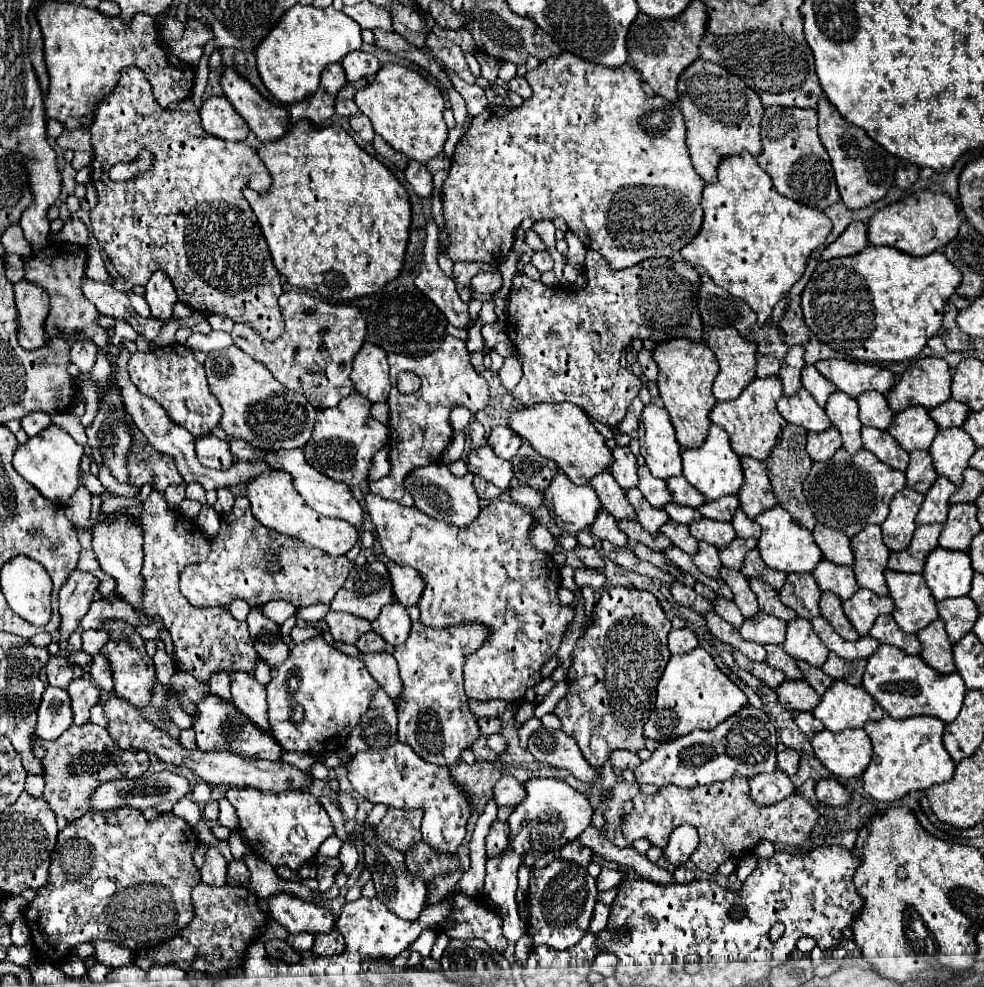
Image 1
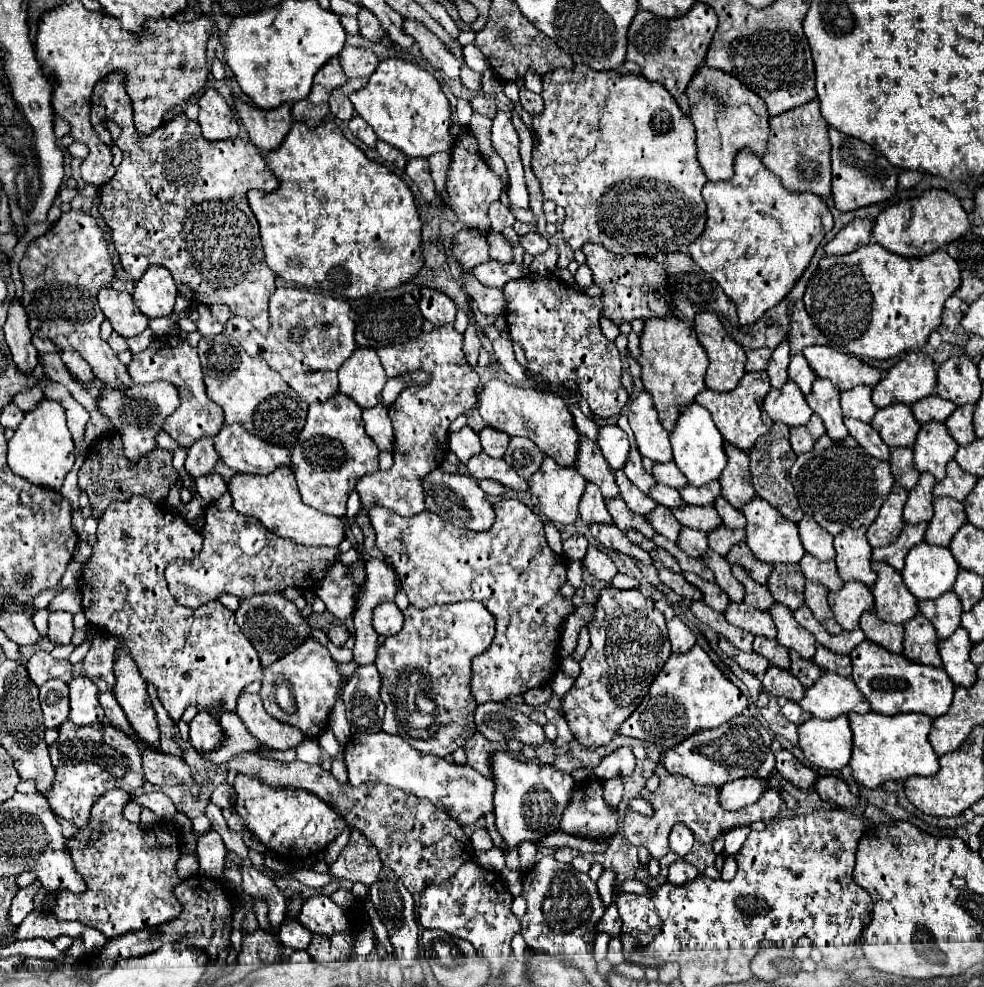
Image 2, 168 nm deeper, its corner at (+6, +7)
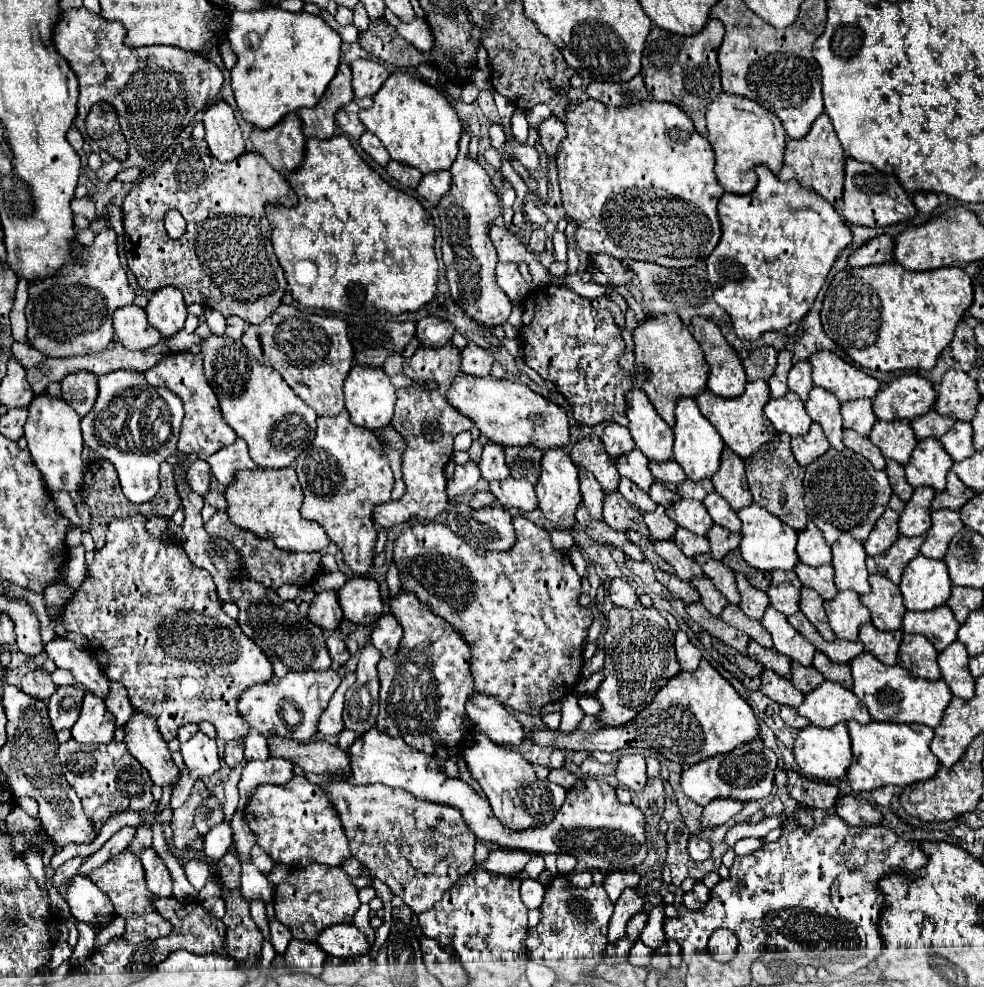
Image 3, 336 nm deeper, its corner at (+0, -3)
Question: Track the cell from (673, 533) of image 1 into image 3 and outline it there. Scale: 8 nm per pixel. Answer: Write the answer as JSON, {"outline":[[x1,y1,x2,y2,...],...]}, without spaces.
{"outline":[[657,506,655,512,643,514,643,518,645,518,645,524,649,528,649,536,653,540,667,540,677,530,677,524,665,514,663,506]]}

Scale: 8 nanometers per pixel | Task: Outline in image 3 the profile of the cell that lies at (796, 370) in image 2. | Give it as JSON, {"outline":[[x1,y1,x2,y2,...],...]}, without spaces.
{"outline":[[801,360,789,372,789,390,795,392,795,394,799,394,799,398,805,402,811,388,813,388,811,364,809,364,809,360]]}

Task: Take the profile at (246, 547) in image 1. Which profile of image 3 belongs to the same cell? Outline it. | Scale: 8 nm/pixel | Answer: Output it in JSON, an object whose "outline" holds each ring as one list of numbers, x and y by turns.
{"outline":[[217,512,209,522,205,522,205,530,211,536,221,536,221,538,227,538,229,542,233,542,239,548,239,554,247,556,247,558,243,558,247,562,247,574,253,580,263,582,271,590,277,590,285,582,291,582,295,586,307,586,307,584,313,582,313,578,321,570,321,554,319,552,285,552,285,550,279,550,269,540,263,540,263,538,257,538,257,536,253,536,249,532,233,528,229,524,227,512]]}

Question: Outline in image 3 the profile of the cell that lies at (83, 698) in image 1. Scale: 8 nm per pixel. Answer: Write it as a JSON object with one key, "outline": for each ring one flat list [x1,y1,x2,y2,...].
{"outline":[[87,692,79,720,73,724,71,734,77,742,83,744,109,744,113,740,115,732,115,720,111,720,111,714,107,714,105,702]]}

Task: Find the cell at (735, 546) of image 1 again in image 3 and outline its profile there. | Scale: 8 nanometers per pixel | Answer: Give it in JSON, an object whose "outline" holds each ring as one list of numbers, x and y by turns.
{"outline":[[713,524,709,528,707,538,711,542,711,554,715,556,715,560,721,560,729,550,739,548,739,542,741,542,741,534,739,532,725,530,723,526,717,526,717,524]]}

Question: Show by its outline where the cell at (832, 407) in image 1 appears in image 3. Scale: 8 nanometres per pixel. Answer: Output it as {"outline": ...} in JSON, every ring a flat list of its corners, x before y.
{"outline":[[811,388,809,392,809,400,805,402,807,414,811,416,813,422,821,424,829,444,835,450,843,450,843,440,841,440,841,432,843,432,843,424,841,424,841,412,839,412,839,402,837,398,827,392,825,388]]}

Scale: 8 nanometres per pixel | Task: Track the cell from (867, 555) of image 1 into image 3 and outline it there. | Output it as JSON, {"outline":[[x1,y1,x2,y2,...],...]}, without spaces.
{"outline":[[843,534,835,544,831,544,833,550,833,570,835,570,835,588,837,590,853,590,857,594,871,592,869,580,867,580,867,568,865,568,865,550,863,542,855,540,853,536]]}

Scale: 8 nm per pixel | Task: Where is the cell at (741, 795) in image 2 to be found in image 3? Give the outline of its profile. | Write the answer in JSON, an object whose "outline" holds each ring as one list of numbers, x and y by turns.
{"outline":[[713,800,703,808,701,814,701,826,703,828,713,828,719,824,725,824,731,820,739,810,743,808,743,802,737,800]]}

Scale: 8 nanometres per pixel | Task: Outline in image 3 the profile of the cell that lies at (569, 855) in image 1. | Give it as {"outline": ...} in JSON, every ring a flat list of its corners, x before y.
{"outline":[[563,854,557,856,557,870,561,874,571,874,575,870,575,866,577,866,577,860,573,856,563,856]]}

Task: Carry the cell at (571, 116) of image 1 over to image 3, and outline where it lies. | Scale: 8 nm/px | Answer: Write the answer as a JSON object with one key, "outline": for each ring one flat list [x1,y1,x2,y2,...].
{"outline":[[589,98,569,108,565,128,567,138,557,152,557,170,563,208,577,222,579,250,589,256,609,254,617,260,643,260,667,268,689,268,715,250,721,238,717,202,725,190,713,172,715,154,709,140,695,132,683,110,655,100,629,108,607,108]]}

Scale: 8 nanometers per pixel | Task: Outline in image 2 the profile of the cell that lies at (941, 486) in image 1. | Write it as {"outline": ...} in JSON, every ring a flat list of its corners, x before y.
{"outline":[[923,472,917,486,909,490,909,498,903,510,903,518,907,524,919,524,929,522,933,518,933,486,935,478,929,472]]}

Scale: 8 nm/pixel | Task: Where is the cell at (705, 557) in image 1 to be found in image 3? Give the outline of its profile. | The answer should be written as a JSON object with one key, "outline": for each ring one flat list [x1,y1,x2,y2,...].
{"outline":[[677,528,675,530,675,536,673,536,673,542,683,550,685,556,693,558,695,554,701,554,701,552,709,552,709,540,705,536,697,536,689,530,683,530,683,528]]}

